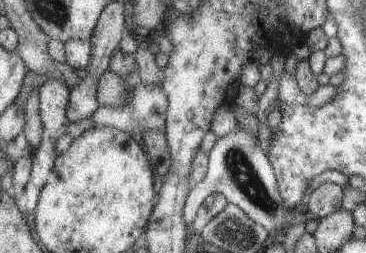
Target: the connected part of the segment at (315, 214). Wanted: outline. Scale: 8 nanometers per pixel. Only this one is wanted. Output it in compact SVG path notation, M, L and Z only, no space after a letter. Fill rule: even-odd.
M324 183L310 193L308 199L309 217L317 221L322 220L334 211L342 209L342 200L344 197L344 188L334 183Z

